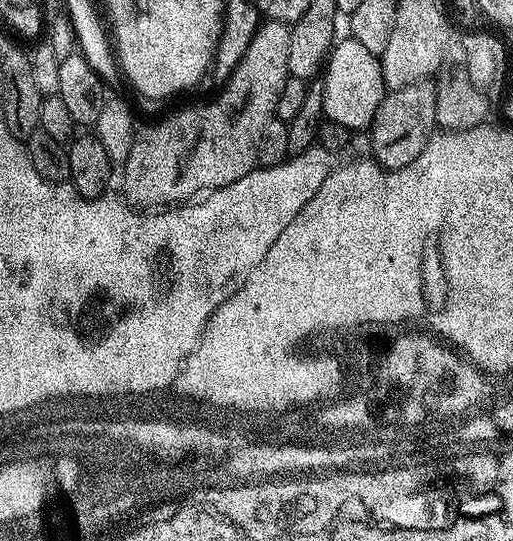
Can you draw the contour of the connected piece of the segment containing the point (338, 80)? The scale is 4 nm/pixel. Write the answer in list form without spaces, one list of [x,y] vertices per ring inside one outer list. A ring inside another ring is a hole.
[[[352,38],[345,39],[339,39],[334,47],[330,49],[329,57],[324,65],[324,75],[321,77],[321,80],[323,80],[322,85],[320,85],[322,110],[325,119],[340,122],[340,126],[351,130],[357,130],[357,128],[366,130],[374,123],[376,110],[380,110],[382,100],[386,97],[388,91],[382,73],[382,61],[372,54],[372,50],[360,46],[360,42],[356,42]]]

